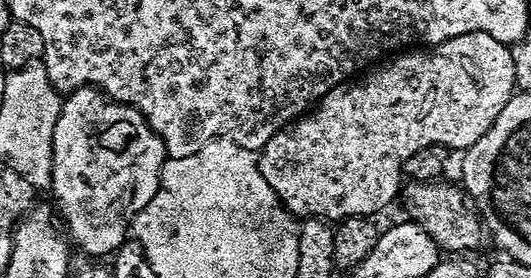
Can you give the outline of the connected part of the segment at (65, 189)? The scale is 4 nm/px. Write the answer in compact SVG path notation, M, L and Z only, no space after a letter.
M90 85L70 92L63 99L63 108L53 129L49 188L49 194L55 198L54 210L65 231L67 226L66 234L70 242L74 246L76 243L87 255L110 256L114 253L128 238L131 220L141 209L145 209L145 205L149 205L149 201L153 201L153 193L157 193L159 188L163 164L168 158L161 137L137 109L127 103L108 99L99 88Z

